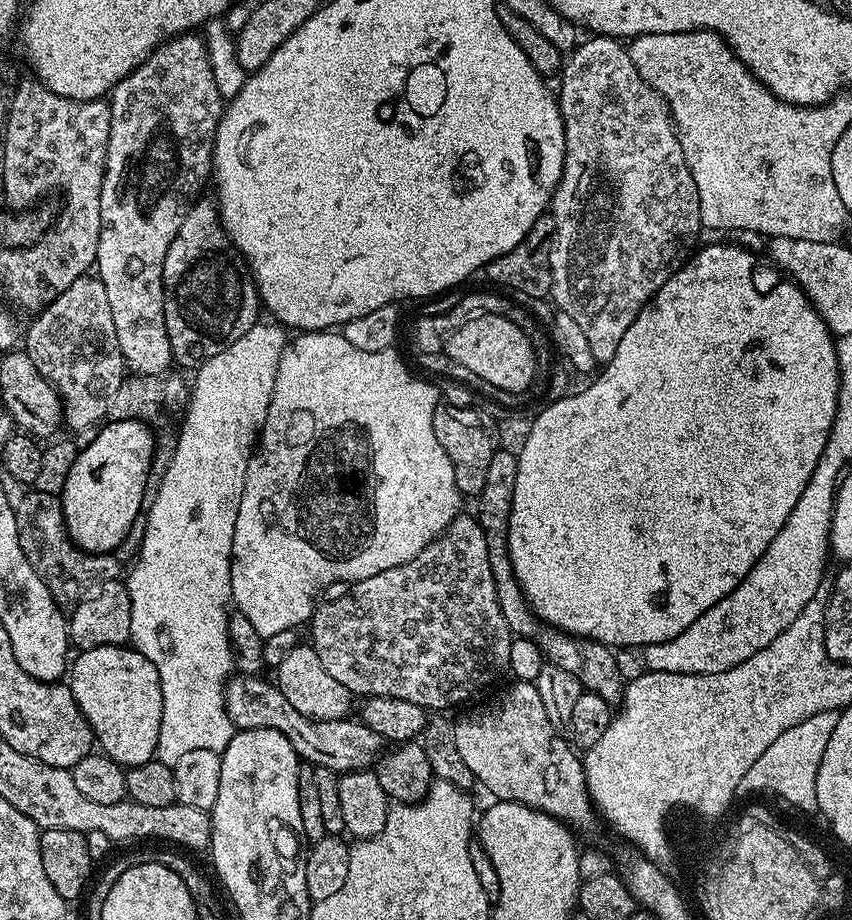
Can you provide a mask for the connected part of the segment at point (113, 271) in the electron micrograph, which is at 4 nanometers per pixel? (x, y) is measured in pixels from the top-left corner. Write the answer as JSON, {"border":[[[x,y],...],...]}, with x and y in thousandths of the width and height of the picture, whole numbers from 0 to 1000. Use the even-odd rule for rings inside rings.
{"border":[[[212,37],[192,45],[153,82],[143,85],[143,89],[138,89],[129,101],[129,150],[117,221],[120,250],[110,291],[120,311],[124,311],[124,325],[129,328],[129,341],[134,341],[138,376],[151,405],[187,409],[203,399],[192,345],[195,272],[200,272],[200,263],[204,263],[223,220],[238,210],[235,208],[239,199],[245,199],[249,155],[263,115],[264,110],[258,108],[256,92],[251,90],[251,76],[246,76],[244,51],[235,37]]]}

